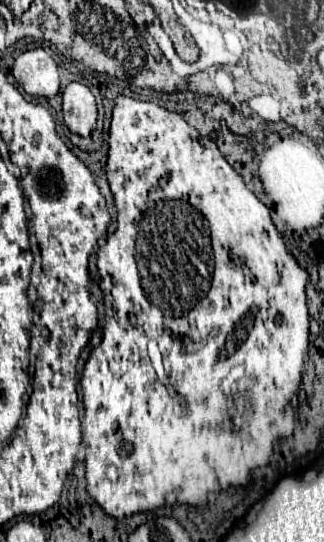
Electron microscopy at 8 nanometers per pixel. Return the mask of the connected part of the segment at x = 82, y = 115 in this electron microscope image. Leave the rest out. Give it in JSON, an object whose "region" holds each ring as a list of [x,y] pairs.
{"region":[[[70,82],[62,94],[62,114],[70,132],[90,136],[98,116],[94,94],[84,84]]]}

